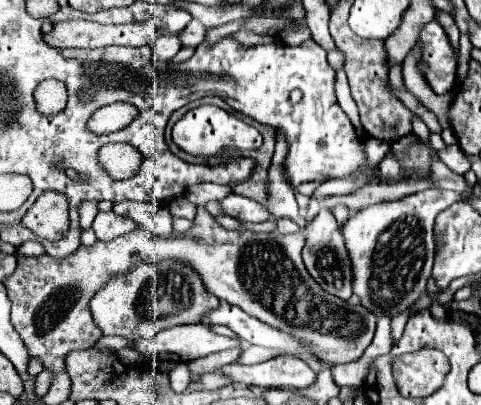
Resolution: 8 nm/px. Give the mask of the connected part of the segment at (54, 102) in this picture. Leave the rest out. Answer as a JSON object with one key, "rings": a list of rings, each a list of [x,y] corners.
{"rings":[[[48,79],[40,83],[40,87],[34,93],[36,107],[42,115],[54,115],[66,107],[66,85],[56,79]]]}

